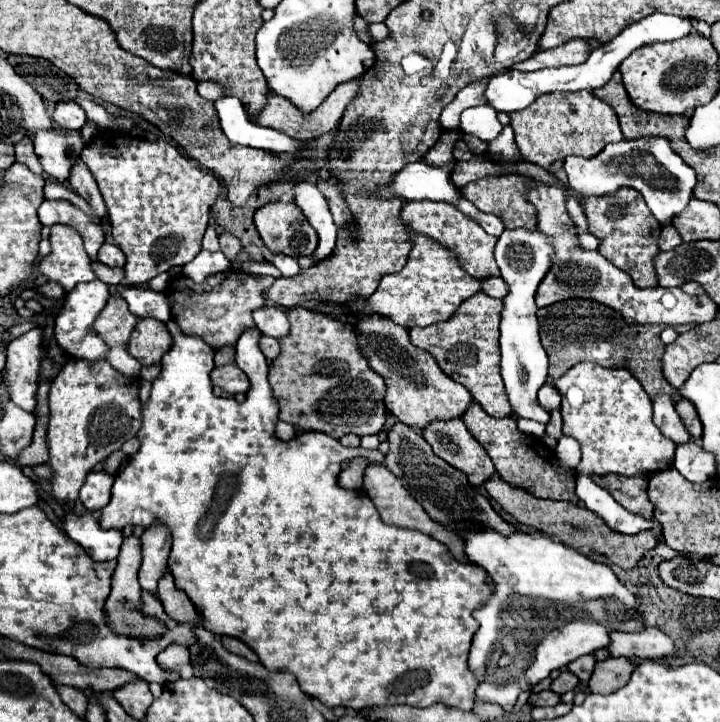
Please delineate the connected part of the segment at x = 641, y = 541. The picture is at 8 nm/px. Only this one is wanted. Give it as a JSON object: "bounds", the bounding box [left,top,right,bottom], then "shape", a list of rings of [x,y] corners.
{"bounds":[484,476,660,570],"shape":[[[492,476],[490,480],[484,482],[484,488],[486,492],[498,500],[502,504],[502,508],[514,518],[518,520],[520,524],[526,524],[526,526],[532,526],[548,536],[552,536],[556,542],[564,542],[566,546],[570,548],[582,548],[582,546],[588,546],[604,556],[608,556],[616,566],[624,568],[624,570],[630,570],[632,566],[638,564],[638,560],[644,556],[646,550],[654,548],[656,542],[658,542],[658,536],[660,536],[660,528],[654,528],[654,530],[646,530],[646,532],[640,532],[640,534],[632,534],[632,536],[624,536],[620,532],[614,532],[610,530],[594,512],[590,512],[588,508],[584,506],[578,506],[578,504],[570,504],[570,502],[556,502],[556,500],[542,500],[542,498],[536,498],[534,494],[530,494],[528,490],[524,492],[524,488],[516,488],[508,482],[504,482],[500,476]]]}

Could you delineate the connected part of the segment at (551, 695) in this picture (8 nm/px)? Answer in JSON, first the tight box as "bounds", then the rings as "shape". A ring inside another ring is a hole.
{"bounds":[530,690,560,706],"shape":[[[544,690],[544,692],[538,692],[538,694],[532,694],[530,696],[530,702],[534,706],[556,706],[560,702],[560,696],[552,690]]]}

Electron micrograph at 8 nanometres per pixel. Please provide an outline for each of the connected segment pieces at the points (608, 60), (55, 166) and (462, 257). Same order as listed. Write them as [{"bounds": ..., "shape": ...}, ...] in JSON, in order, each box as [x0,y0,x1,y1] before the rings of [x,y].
[{"bounds":[586,14,692,64],"shape":[[[650,14],[626,30],[622,30],[614,40],[592,50],[586,64],[620,64],[636,48],[654,42],[672,42],[684,38],[692,32],[692,20],[672,14]]]},{"bounds":[34,132,82,180],"shape":[[[36,132],[34,138],[34,152],[44,168],[44,172],[50,174],[54,180],[68,180],[68,170],[72,166],[68,158],[68,150],[80,152],[82,150],[82,138],[80,132]]]},{"bounds":[400,200,500,280],"shape":[[[422,200],[422,202],[404,204],[400,214],[402,214],[404,224],[412,226],[416,232],[430,236],[430,238],[438,240],[442,246],[456,252],[460,264],[466,268],[466,272],[470,276],[476,276],[478,280],[486,280],[490,276],[500,276],[500,270],[494,260],[496,236],[486,234],[484,228],[480,228],[474,220],[468,220],[468,218],[464,218],[462,212],[456,212],[456,208],[452,208],[452,204],[436,204],[430,200]]]}]

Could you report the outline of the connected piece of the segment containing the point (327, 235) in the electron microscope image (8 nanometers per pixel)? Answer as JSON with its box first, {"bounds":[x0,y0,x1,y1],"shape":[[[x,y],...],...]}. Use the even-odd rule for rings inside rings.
{"bounds":[294,180,337,262],"shape":[[[302,180],[296,186],[296,198],[294,202],[302,208],[304,216],[312,224],[312,228],[318,232],[318,248],[314,252],[316,262],[323,260],[332,254],[337,240],[337,228],[330,215],[326,196],[316,188],[314,182]]]}

